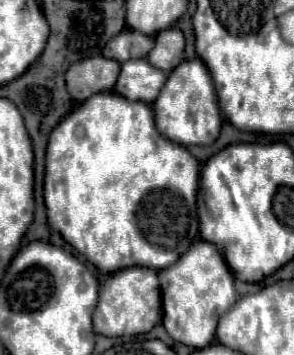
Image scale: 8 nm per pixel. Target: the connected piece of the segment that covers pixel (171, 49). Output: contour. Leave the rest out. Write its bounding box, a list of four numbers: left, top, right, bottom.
[147,28,185,72]

